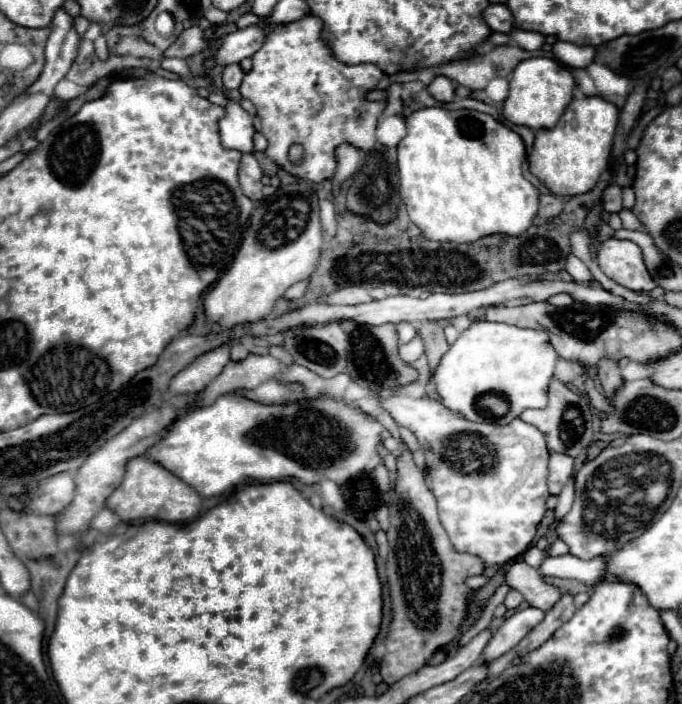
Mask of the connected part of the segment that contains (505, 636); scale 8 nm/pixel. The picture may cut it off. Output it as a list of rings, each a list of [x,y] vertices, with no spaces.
[[[527,607],[521,611],[515,611],[511,617],[505,619],[505,623],[495,631],[491,641],[487,643],[483,651],[483,659],[489,663],[501,655],[505,655],[509,649],[513,649],[533,627],[537,627],[543,621],[543,611],[535,607]]]

